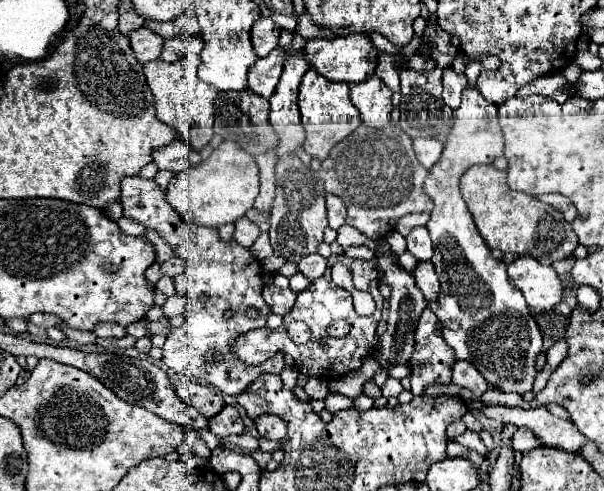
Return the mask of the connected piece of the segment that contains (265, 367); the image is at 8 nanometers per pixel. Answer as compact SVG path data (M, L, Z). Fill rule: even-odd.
M158 190L158 196L162 196L162 204L142 204L142 220L136 220L136 222L140 222L142 226L146 226L148 230L154 230L154 232L158 232L174 250L176 250L175 256L181 258L185 262L185 276L190 275L190 280L188 281L188 287L186 292L186 310L184 310L184 324L180 326L180 328L172 328L170 330L170 334L168 334L168 338L166 338L166 344L164 344L164 362L166 362L166 366L168 368L172 368L176 374L182 374L182 376L186 376L186 378L190 378L192 382L200 382L200 384L206 384L206 386L214 386L214 388L218 388L222 394L228 394L228 396L238 396L254 378L258 378L260 374L280 374L282 370L284 370L284 356L282 354L276 354L276 356L272 356L272 358L268 358L266 362L262 362L262 364L256 364L256 366L248 366L248 364L244 364L244 362L240 362L238 360L238 356L234 356L234 352L230 352L230 344L234 344L234 340L240 336L240 334L246 334L246 332L250 332L252 328L262 328L264 324L266 324L266 318L268 318L268 314L270 314L270 308L266 306L266 302L262 300L262 288L264 288L264 284L262 284L262 266L260 266L260 262L252 256L252 252L250 250L246 250L246 248L242 248L238 242L234 242L234 240L228 240L228 242L224 242L220 236L218 236L218 230L216 228L206 228L206 226L196 226L196 224L186 224L180 216L178 216L178 212L166 202L166 194L164 194L164 190ZM226 308L234 308L234 316L232 318L226 318L224 316L224 310ZM246 308L256 308L258 310L258 318L250 318L250 316L246 316Z

